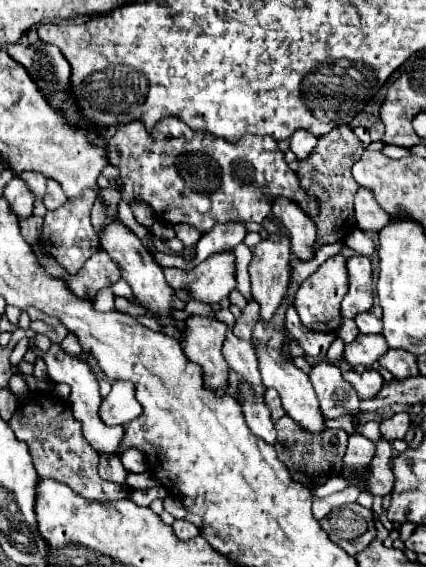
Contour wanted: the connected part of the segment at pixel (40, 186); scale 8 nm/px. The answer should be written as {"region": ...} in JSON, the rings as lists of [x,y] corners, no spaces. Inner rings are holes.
{"region":[[[20,173],[20,179],[26,181],[34,199],[42,199],[46,193],[46,179],[42,173]]]}

